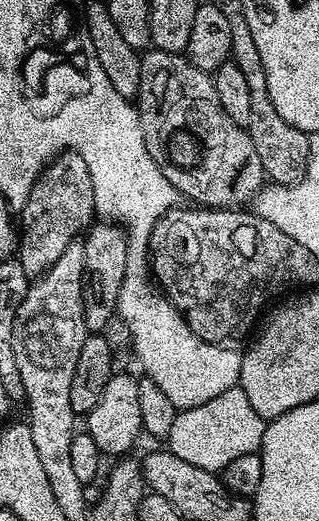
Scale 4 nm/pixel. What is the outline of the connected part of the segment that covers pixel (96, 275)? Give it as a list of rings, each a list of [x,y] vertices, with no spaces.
[[[95,222],[82,237],[83,257],[83,313],[88,333],[102,333],[103,327],[116,319],[119,310],[119,291],[125,282],[127,265],[127,234],[114,222]]]

